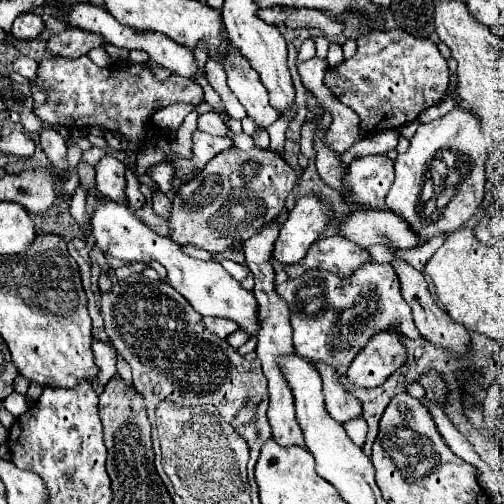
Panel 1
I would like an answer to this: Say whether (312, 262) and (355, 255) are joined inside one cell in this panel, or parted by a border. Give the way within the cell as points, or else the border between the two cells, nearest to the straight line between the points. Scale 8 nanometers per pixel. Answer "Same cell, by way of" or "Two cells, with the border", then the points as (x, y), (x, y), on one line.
Same cell, by way of (333, 256)

